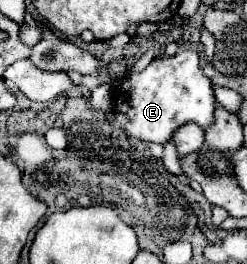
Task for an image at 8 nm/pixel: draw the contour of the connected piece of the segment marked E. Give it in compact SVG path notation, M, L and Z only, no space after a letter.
M187 49L173 57L157 57L149 63L145 71L133 73L129 75L129 79L123 79L119 87L115 87L115 109L131 117L131 125L127 129L129 137L135 137L141 141L153 141L153 143L167 143L173 137L173 133L187 123L195 123L203 131L209 131L213 127L215 123L213 83L199 65L199 53L195 49Z

